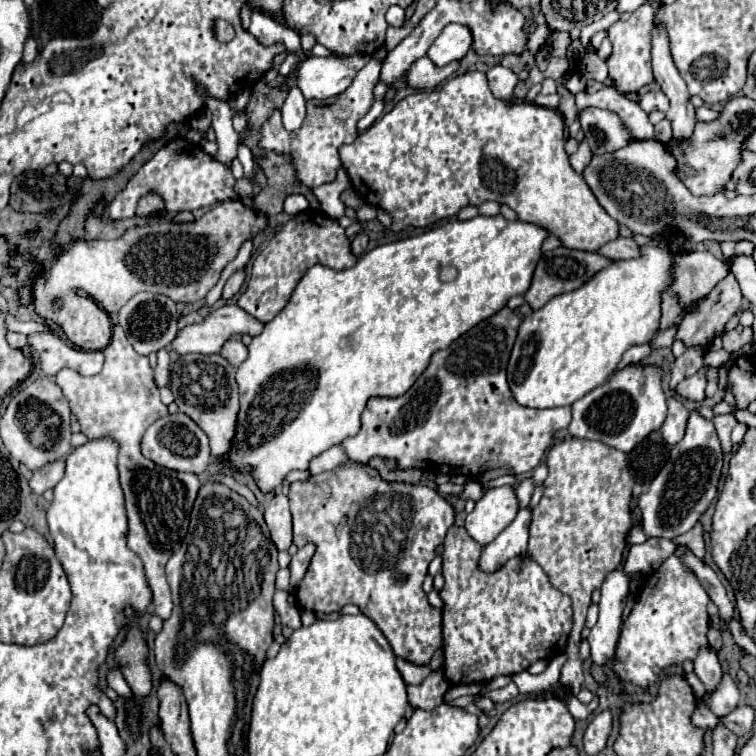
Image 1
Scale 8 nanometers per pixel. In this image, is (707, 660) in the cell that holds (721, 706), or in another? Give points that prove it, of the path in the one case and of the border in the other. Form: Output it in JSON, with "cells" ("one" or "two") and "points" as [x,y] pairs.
{"cells":"two","points":[[706,697],[708,695],[711,695],[713,692],[715,692],[717,688],[719,688],[720,681],[723,679],[724,673]]}

